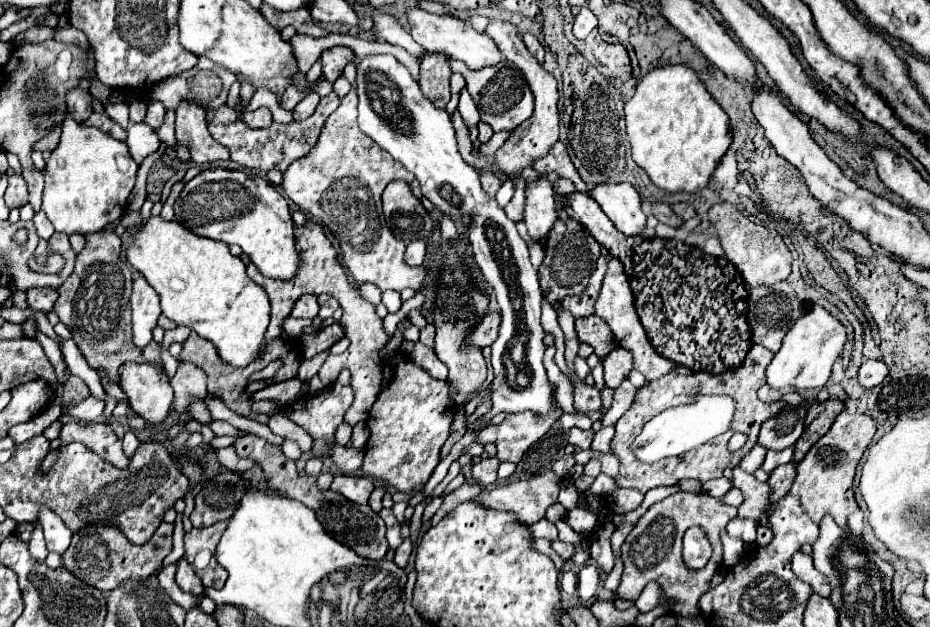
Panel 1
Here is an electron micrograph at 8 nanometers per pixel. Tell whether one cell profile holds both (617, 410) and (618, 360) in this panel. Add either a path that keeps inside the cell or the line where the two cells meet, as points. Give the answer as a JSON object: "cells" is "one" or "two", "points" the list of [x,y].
{"cells":"two","points":[[615,390],[617,389],[617,387],[619,387],[619,385],[621,385],[621,383],[623,383],[623,381],[626,381],[629,378]]}

